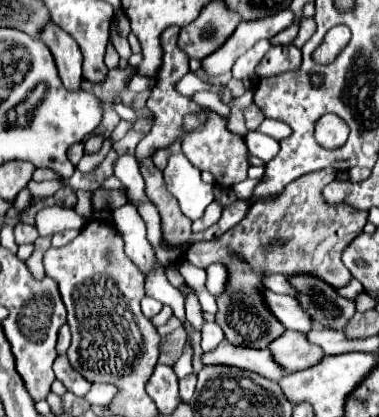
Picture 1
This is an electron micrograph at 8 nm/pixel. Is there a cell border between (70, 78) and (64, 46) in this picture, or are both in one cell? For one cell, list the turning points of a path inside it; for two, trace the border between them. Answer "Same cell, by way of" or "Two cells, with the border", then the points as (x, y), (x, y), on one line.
Same cell, by way of (69, 62)

